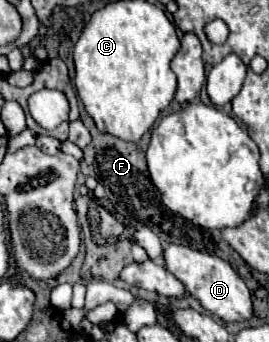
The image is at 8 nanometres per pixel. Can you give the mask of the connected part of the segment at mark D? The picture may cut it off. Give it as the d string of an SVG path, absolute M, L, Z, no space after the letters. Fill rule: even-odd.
M175 243L165 245L163 261L165 261L165 269L169 273L173 273L185 285L185 289L193 297L197 297L199 303L213 315L221 317L223 321L245 321L251 317L251 313L253 313L251 293L249 293L245 281L235 273L235 269L227 261L223 261L215 255L185 247L185 245L175 245Z

